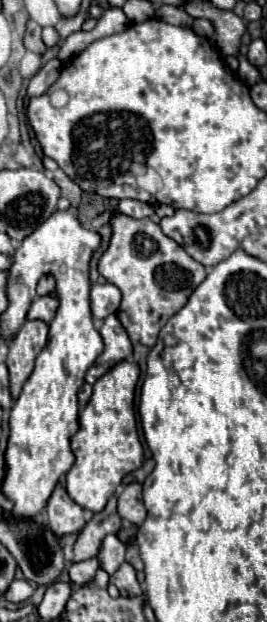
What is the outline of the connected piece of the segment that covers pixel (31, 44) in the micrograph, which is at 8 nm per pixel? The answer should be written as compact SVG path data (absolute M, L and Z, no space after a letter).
M30 20L30 22L28 22L26 36L24 36L24 46L26 46L26 50L30 50L30 52L42 56L42 54L46 52L46 46L44 46L44 42L42 42L40 32L42 32L42 26L36 24L34 20Z

